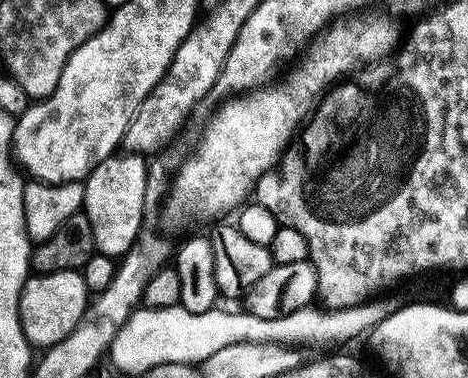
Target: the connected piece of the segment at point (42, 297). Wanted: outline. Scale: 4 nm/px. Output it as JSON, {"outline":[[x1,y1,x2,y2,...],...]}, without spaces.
{"outline":[[76,269,55,273,34,273,27,277,18,300,18,318,31,346,49,347,60,343,86,314,88,290,81,272]]}

